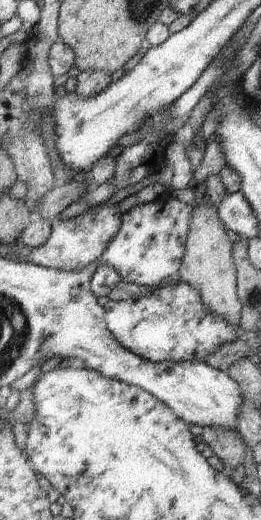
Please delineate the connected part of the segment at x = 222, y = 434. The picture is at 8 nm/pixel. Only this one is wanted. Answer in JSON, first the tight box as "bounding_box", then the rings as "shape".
{"bounding_box":[201,428,244,475],"shape":[[[202,428],[201,440],[211,450],[213,457],[223,462],[226,472],[233,475],[243,460],[244,442],[236,430]]]}

